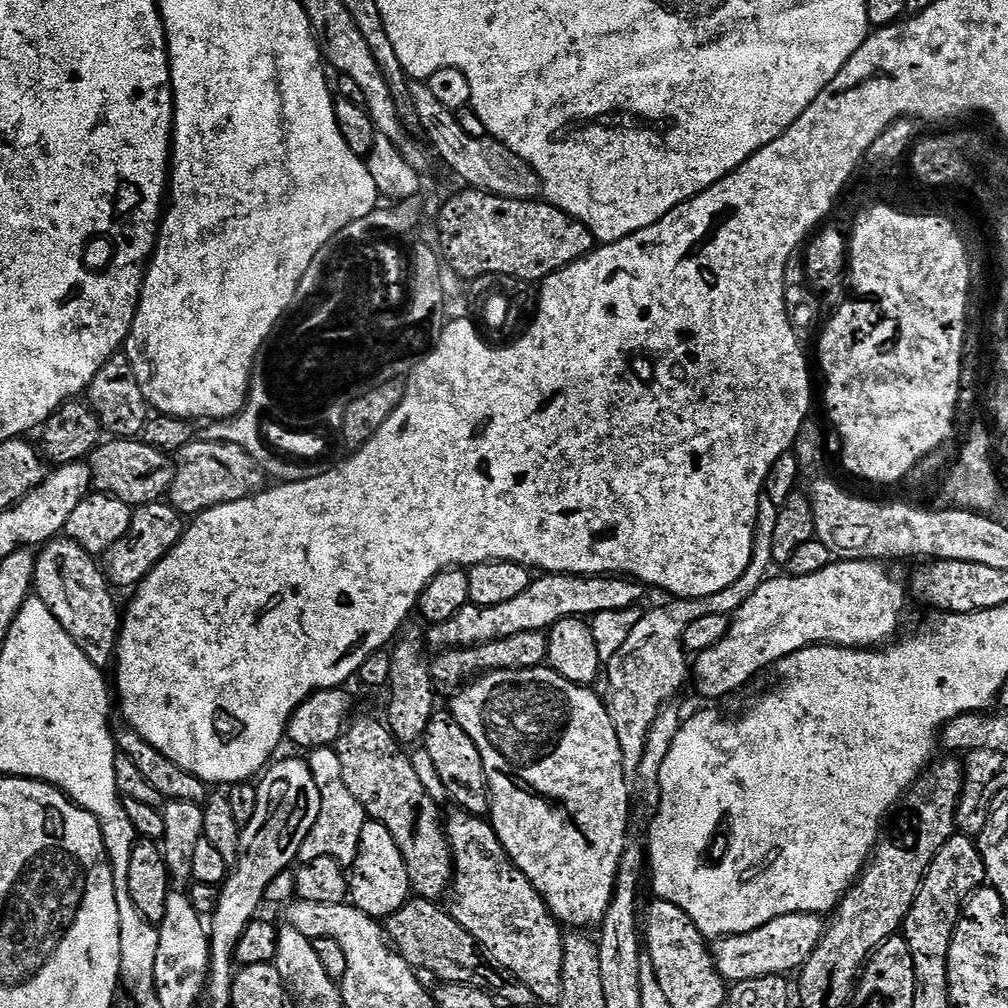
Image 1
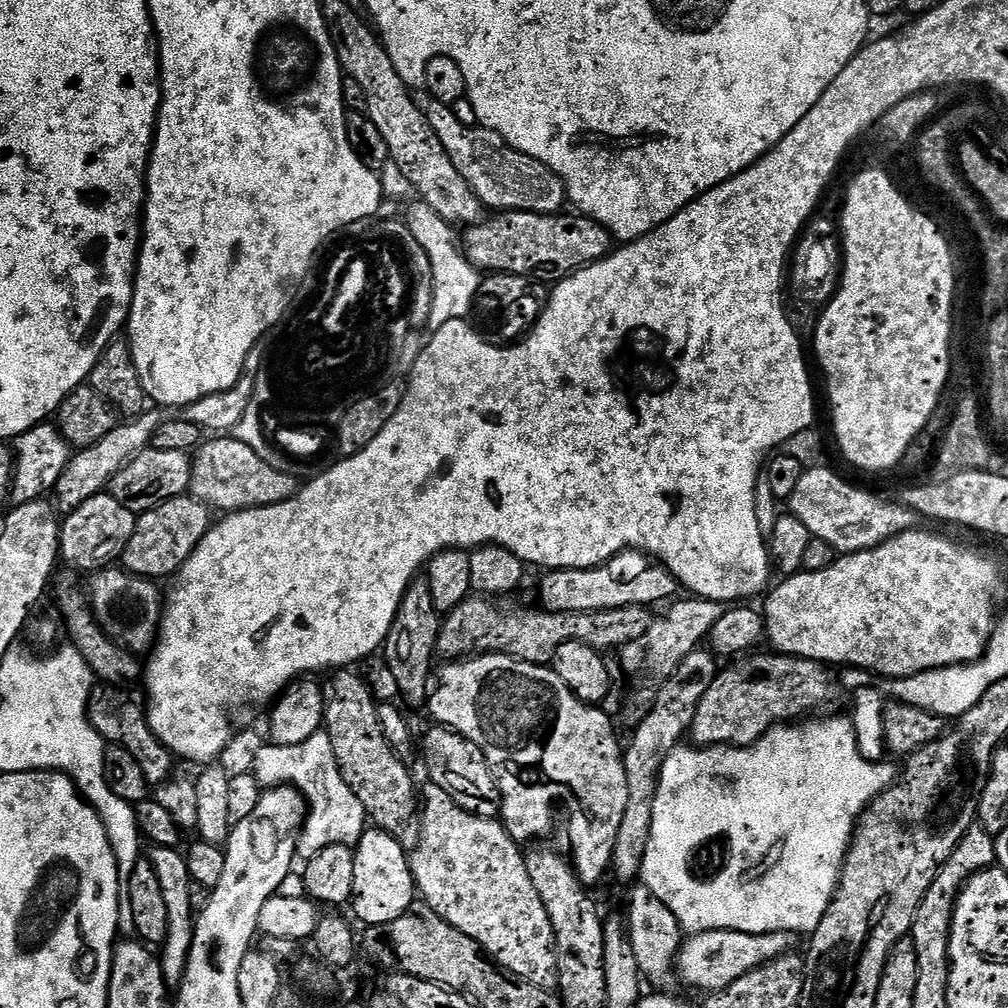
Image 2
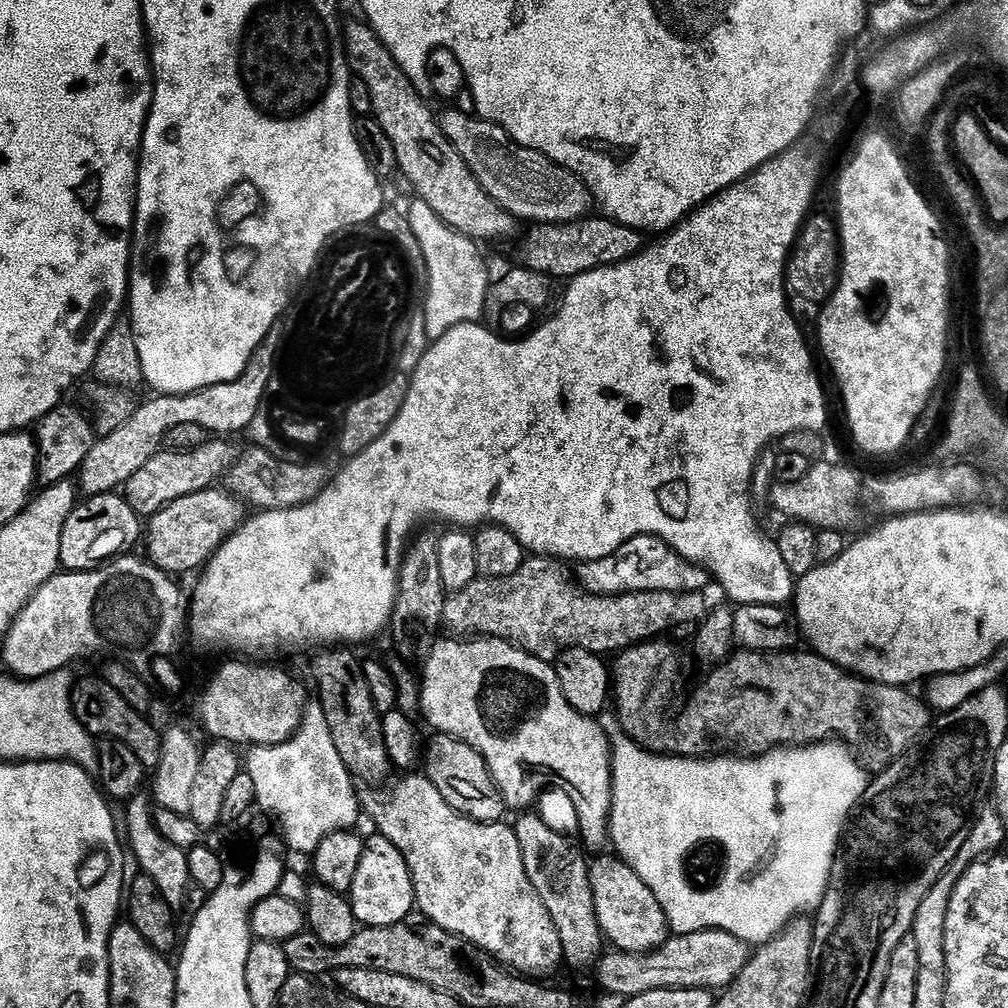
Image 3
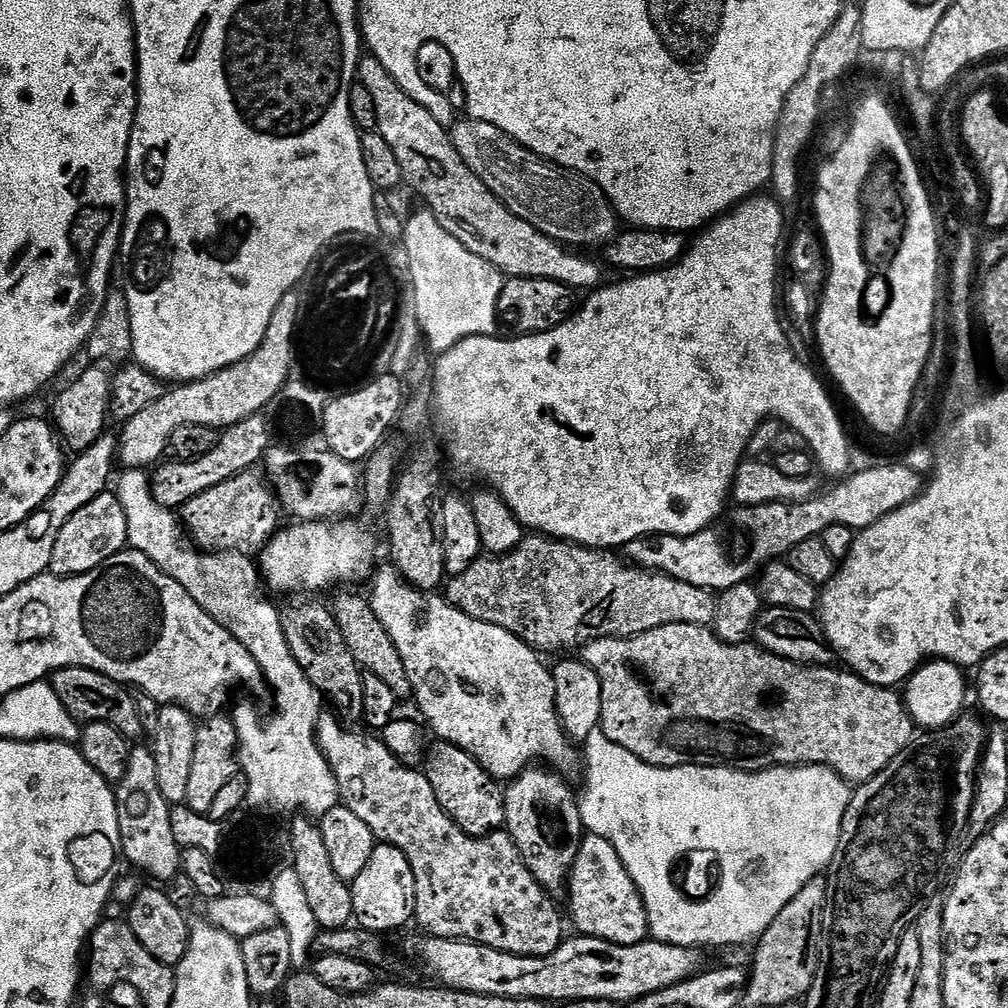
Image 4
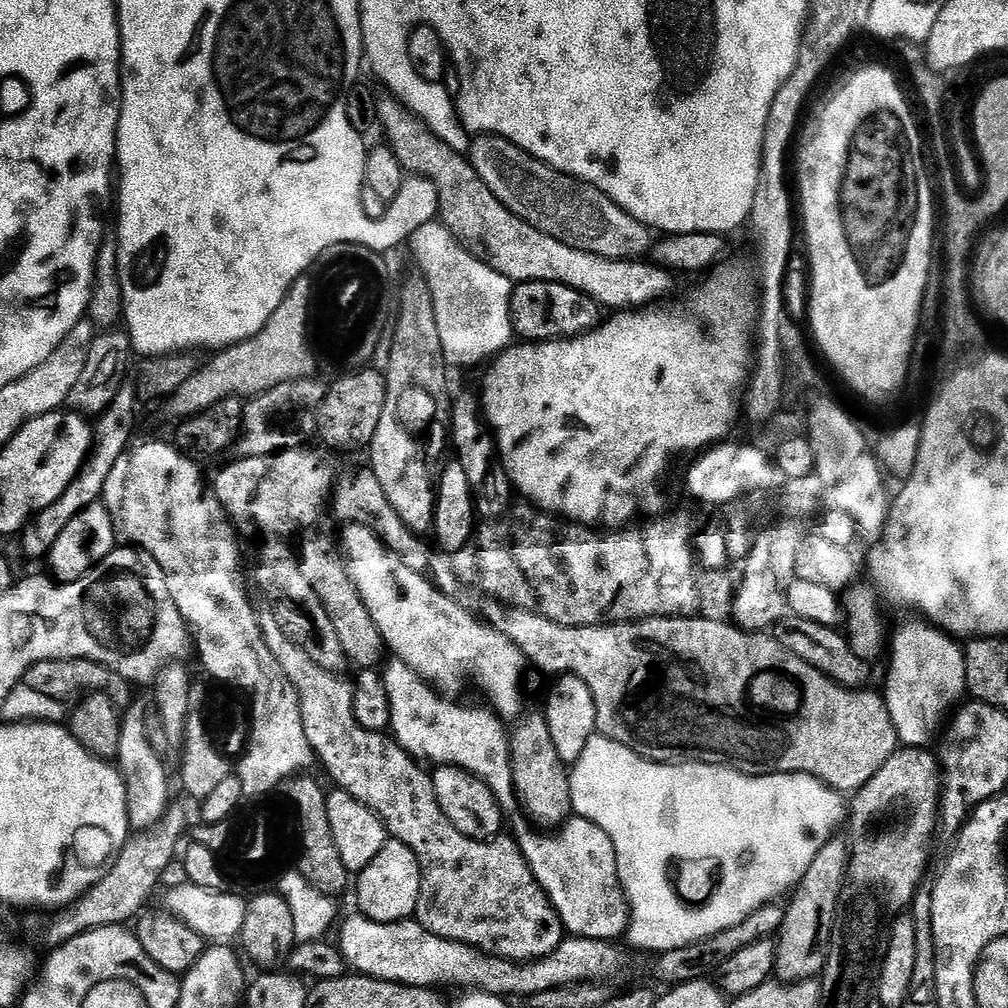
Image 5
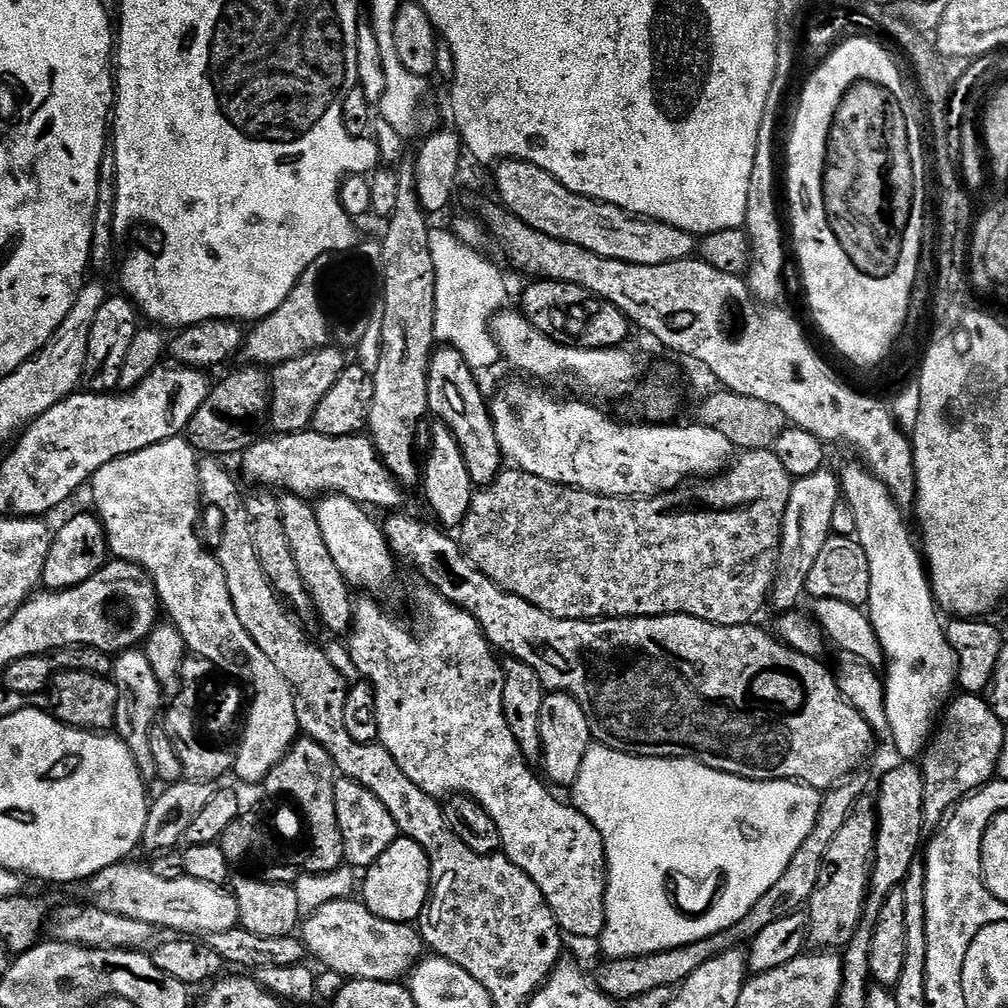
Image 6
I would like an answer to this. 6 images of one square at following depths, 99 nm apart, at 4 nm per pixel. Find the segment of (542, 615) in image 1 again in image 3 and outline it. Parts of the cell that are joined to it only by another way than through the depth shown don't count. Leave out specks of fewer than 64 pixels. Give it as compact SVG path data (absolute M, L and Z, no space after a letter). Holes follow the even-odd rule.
M635 536L630 538L614 554L606 558L589 560L578 568L578 583L596 596L621 596L624 592L698 592L703 593L709 577L703 568L689 564L662 538Z

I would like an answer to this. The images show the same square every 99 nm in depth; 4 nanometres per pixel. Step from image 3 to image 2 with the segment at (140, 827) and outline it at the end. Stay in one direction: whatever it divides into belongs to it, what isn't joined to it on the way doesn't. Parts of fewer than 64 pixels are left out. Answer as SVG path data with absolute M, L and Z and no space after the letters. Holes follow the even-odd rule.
M153 847L152 853L147 853L146 858L154 866L154 874L158 874L158 883L162 886L162 899L166 902L166 922L170 926L166 929L166 942L159 949L158 959L162 966L164 983L169 989L179 989L184 981L186 966L190 958L190 946L196 929L197 913L192 912L192 891L194 885L190 878L188 861L183 851L176 848Z

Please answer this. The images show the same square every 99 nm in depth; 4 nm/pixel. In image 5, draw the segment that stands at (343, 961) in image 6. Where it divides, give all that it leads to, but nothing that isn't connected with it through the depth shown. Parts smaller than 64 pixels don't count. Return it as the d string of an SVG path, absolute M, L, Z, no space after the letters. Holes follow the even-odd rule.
M353 914L343 922L336 944L345 963L359 975L410 985L411 988L435 989L442 984L462 986L464 990L486 992L503 998L527 998L567 984L608 982L611 976L618 975L624 968L623 954L616 949L615 943L607 940L574 936L563 940L549 956L517 962L489 956L468 944L438 938L415 919L378 923L359 914Z

